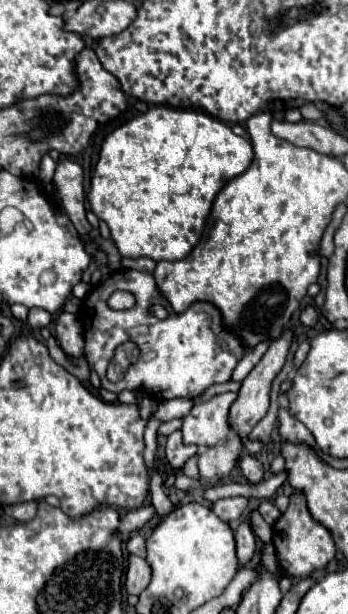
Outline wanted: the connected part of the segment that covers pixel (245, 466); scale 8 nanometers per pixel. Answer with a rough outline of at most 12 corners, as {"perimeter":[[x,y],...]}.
{"perimeter":[[242,455],[238,467],[250,483],[260,483],[264,467],[256,457]]}

